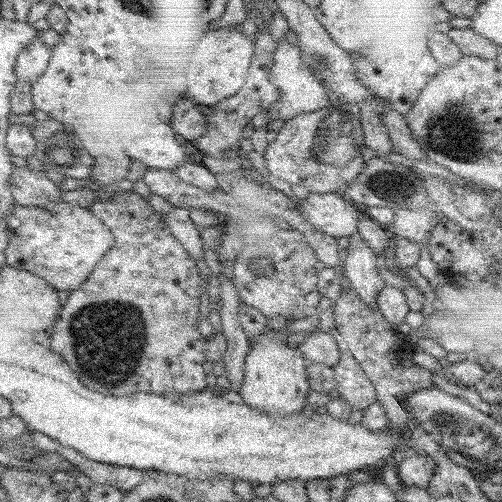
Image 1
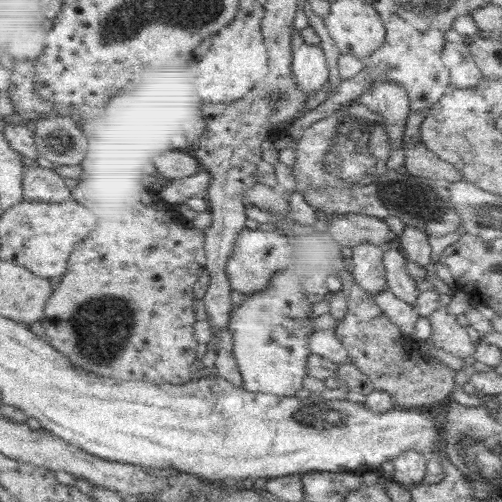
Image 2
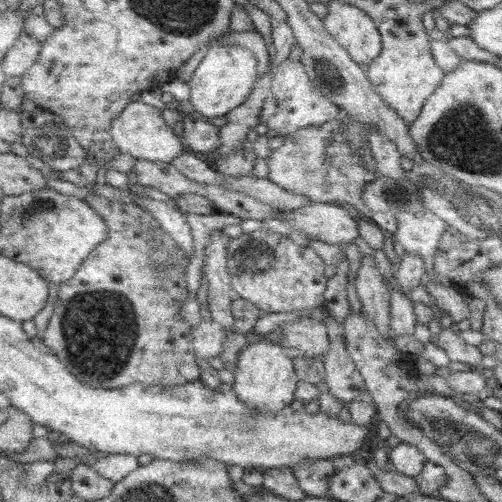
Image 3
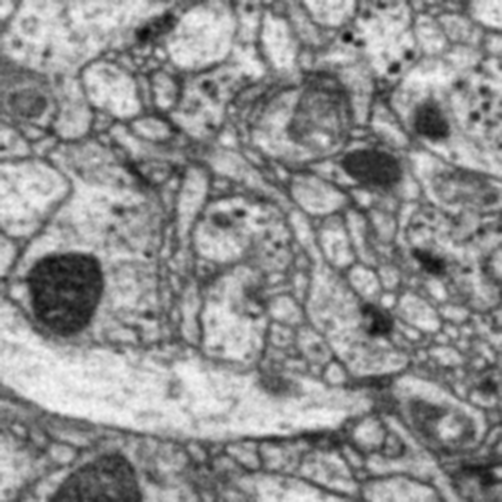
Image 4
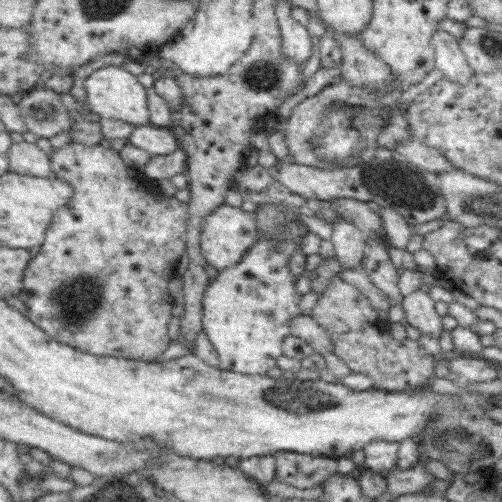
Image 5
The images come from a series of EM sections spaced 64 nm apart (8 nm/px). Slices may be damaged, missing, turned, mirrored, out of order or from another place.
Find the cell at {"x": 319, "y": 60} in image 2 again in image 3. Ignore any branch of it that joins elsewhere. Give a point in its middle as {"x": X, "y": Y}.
{"x": 302, "y": 106}

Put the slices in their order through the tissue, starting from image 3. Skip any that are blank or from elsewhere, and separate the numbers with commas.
3, 1, 4, 2, 5

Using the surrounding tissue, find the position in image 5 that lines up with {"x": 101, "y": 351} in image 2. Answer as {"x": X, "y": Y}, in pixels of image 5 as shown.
{"x": 76, "y": 324}

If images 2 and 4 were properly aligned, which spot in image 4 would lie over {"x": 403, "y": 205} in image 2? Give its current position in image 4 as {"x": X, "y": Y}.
{"x": 372, "y": 176}

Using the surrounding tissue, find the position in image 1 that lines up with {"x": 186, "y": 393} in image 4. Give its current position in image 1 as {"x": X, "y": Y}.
{"x": 232, "y": 438}

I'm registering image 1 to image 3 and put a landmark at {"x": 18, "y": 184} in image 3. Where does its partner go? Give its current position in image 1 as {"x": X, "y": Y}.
{"x": 26, "y": 194}

